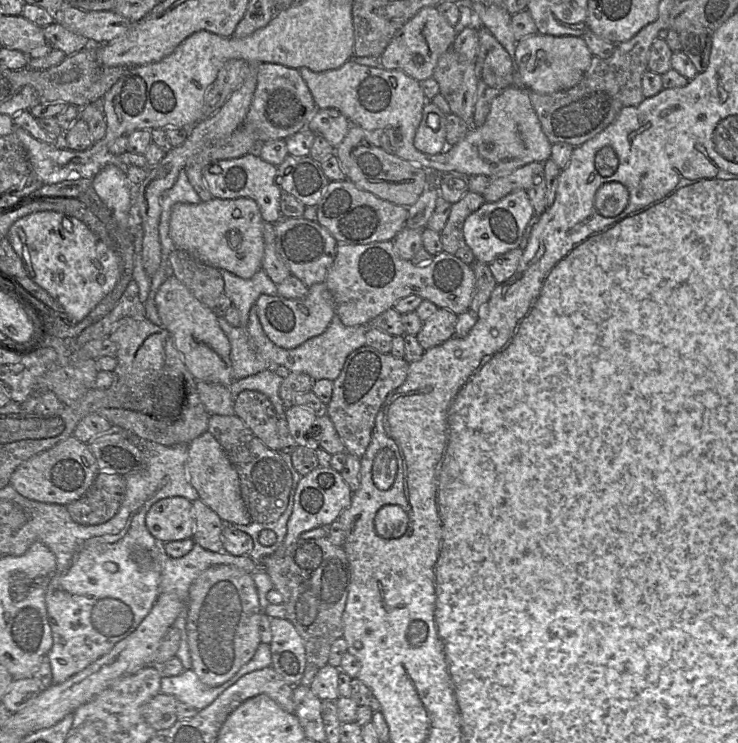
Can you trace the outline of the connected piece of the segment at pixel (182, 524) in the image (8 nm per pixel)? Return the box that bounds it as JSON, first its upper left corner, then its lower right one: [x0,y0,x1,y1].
[145,497,195,544]

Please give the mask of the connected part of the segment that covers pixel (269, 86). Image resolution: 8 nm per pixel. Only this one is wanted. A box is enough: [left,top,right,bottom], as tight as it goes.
[245,62,316,144]

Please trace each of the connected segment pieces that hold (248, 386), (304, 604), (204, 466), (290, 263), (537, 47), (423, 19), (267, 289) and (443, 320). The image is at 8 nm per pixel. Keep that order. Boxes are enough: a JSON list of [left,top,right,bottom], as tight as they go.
[[229,369,286,417],[262,537,350,687],[186,431,252,525],[274,218,338,287],[515,33,593,94],[380,6,457,81],[218,269,278,327],[416,308,457,350]]

